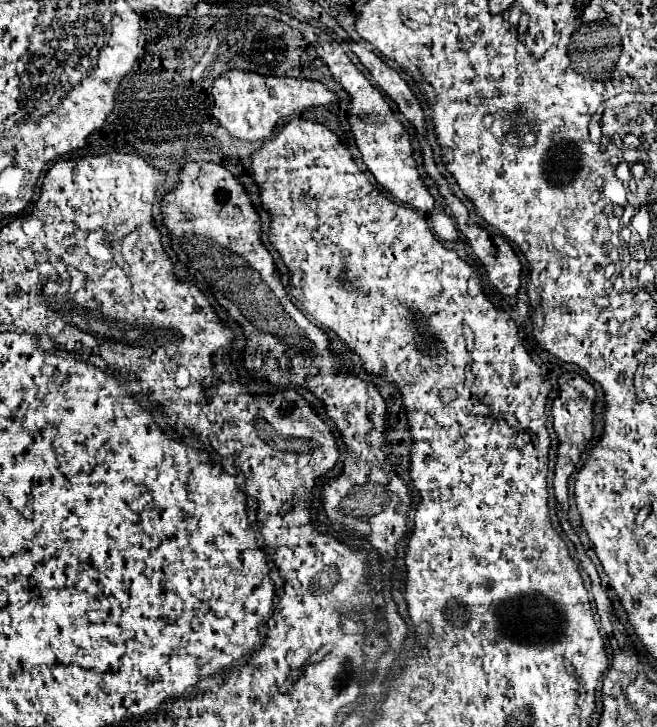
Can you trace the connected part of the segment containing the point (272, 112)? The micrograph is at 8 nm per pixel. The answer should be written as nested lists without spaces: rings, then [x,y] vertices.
[[[228,71],[220,75],[212,89],[214,95],[214,117],[220,121],[230,135],[246,141],[268,139],[274,133],[278,119],[304,113],[308,109],[326,107],[338,101],[338,95],[330,91],[324,83],[312,79],[294,77],[268,77],[252,71]]]

